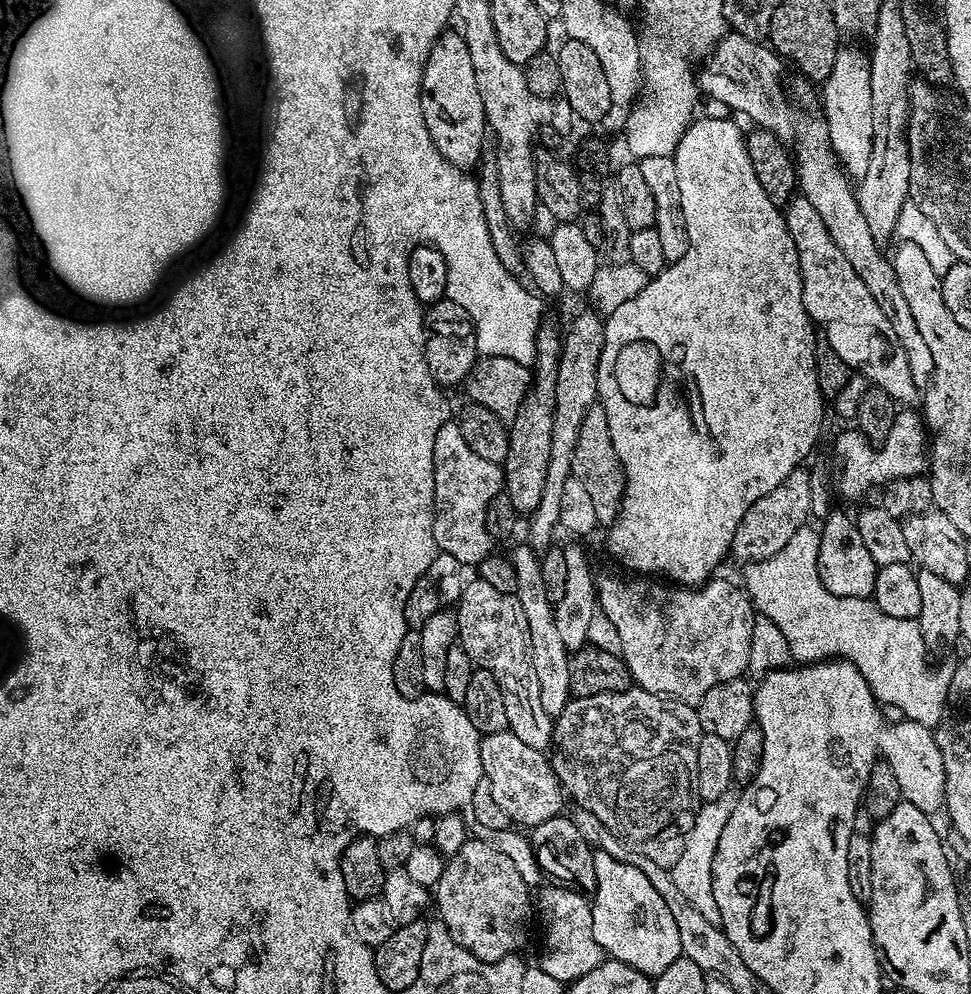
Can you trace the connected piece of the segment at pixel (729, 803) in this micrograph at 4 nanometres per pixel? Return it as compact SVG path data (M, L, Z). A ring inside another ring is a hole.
M731 791L722 794L722 798L705 800L697 807L694 826L686 838L686 846L682 846L682 855L678 862L674 862L670 869L679 892L685 896L699 913L706 918L706 922L719 924L718 902L714 898L714 878L712 867L714 866L714 854L718 850L718 838L722 838L722 830L726 827L726 821L730 814L734 814L736 796Z

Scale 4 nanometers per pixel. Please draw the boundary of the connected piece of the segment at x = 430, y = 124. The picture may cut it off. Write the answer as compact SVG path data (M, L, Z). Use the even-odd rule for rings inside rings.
M445 30L434 42L428 57L423 60L420 70L420 105L431 147L440 152L442 158L451 167L452 164L456 168L474 167L480 160L482 109L478 94L478 82L474 82L474 66L470 62L470 50L466 50L466 42L459 31Z

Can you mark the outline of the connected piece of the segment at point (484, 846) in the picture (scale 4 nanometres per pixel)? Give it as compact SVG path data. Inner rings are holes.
M469 838L458 854L447 857L440 881L434 889L434 908L436 904L440 911L437 912L438 918L463 948L470 950L474 958L483 960L485 964L493 964L517 951L516 947L528 928L528 915L534 912L534 896L528 892L531 892L530 885L522 882L522 874L518 874L514 862L506 858L502 850L490 846L486 838Z

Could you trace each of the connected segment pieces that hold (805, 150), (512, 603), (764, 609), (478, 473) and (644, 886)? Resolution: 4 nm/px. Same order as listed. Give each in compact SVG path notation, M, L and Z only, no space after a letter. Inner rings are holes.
M796 78L790 84L790 100L797 109L808 112L804 117L797 119L794 124L794 159L796 162L796 179L798 181L798 192L818 210L822 217L822 222L826 225L826 230L830 230L830 238L842 254L850 261L850 266L854 266L858 278L862 278L866 290L870 290L874 302L886 314L886 319L890 321L890 326L894 326L894 334L898 334L898 342L906 350L908 361L910 362L910 375L914 378L914 386L918 389L927 389L932 382L934 374L934 358L930 354L930 346L922 339L922 333L914 323L914 314L910 310L910 305L906 303L906 298L902 294L902 289L898 286L898 278L894 274L894 266L891 259L882 249L881 241L870 234L870 226L866 223L866 217L862 215L862 210L858 206L856 188L853 181L846 175L840 159L836 157L836 152L832 149L830 142L830 130L828 123L824 121L820 111L821 101L811 83L803 78Z
M472 578L463 585L454 615L459 647L466 650L476 668L488 669L498 686L502 686L508 731L522 738L526 746L547 749L552 743L554 717L542 710L530 654L530 630L526 630L526 610L522 610L520 597L502 594L502 590L494 590L494 586Z
M805 526L794 534L794 538L790 538L790 542L786 542L786 546L782 546L782 550L778 550L778 554L745 563L742 587L748 593L753 608L759 615L770 618L778 630L782 630L782 638L786 638L786 646L790 646L793 661L818 664L821 660L849 660L858 674L866 678L866 686L870 686L881 705L889 704L904 712L900 713L903 719L935 729L945 719L944 707L950 704L948 687L953 665L940 664L937 668L928 665L930 649L924 645L922 630L916 620L890 618L890 614L882 614L882 610L868 598L842 598L838 594L830 594L830 590L822 586L822 578L818 574L819 545L819 531L815 527Z
M449 422L434 438L434 542L440 552L450 554L460 564L467 565L468 548L481 548L481 553L493 551L494 537L488 533L488 507L504 487L501 465L486 462L474 454L462 438L459 423Z
M594 851L596 890L591 893L593 912L592 938L604 954L618 962L626 962L643 976L655 978L681 956L678 925L670 915L662 894L654 890L650 878L638 866L622 862L606 851Z

